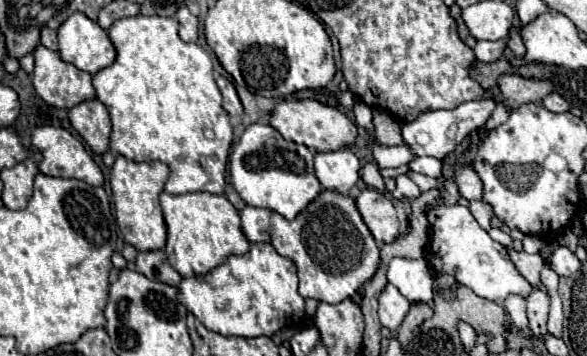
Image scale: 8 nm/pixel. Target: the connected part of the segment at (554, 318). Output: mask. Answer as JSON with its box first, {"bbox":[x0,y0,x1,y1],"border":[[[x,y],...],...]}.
{"bbox":[547,293,563,337],"border":[[[549,293],[549,297],[551,297],[551,311],[549,311],[549,321],[547,321],[547,331],[555,337],[561,337],[563,333],[561,299],[559,299],[559,293]]]}

